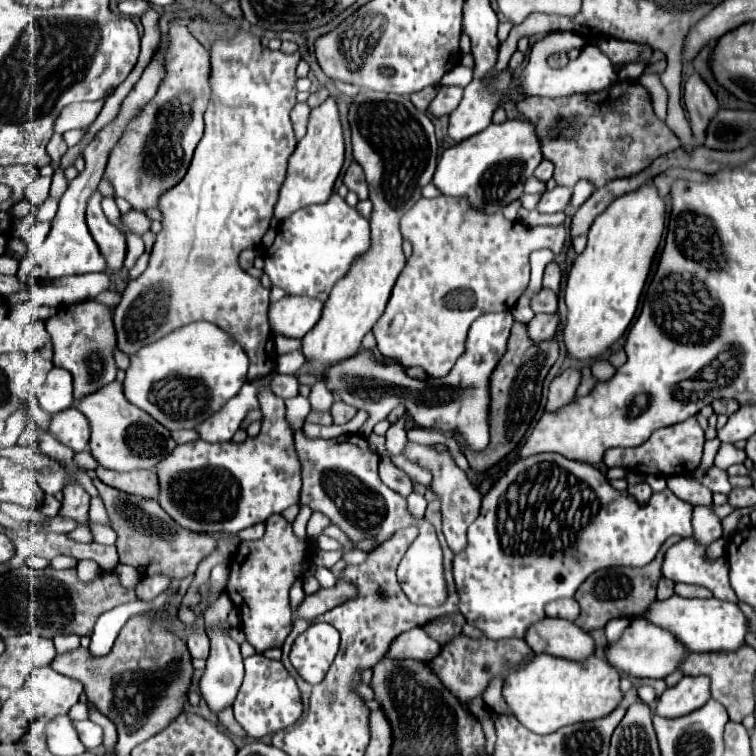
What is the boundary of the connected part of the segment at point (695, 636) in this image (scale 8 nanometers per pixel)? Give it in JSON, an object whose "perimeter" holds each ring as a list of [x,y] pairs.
{"perimeter":[[[671,595],[665,601],[657,601],[645,617],[637,619],[649,619],[657,627],[671,629],[673,637],[681,641],[681,645],[687,647],[687,651],[735,651],[743,641],[745,641],[745,615],[735,603],[729,601],[717,601],[715,597],[711,599],[683,599],[679,595]]]}

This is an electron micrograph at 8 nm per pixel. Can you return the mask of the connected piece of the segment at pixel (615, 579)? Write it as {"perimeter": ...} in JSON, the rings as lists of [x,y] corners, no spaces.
{"perimeter":[[[669,537],[669,541],[665,541],[665,545],[661,545],[657,557],[649,565],[645,565],[645,569],[609,567],[609,569],[601,569],[597,573],[591,573],[581,583],[581,587],[575,593],[575,599],[581,605],[581,613],[579,613],[577,621],[575,621],[575,625],[581,627],[581,629],[585,629],[589,633],[593,629],[605,627],[605,623],[609,619],[615,619],[615,617],[627,617],[627,619],[631,619],[631,617],[641,615],[655,601],[655,587],[657,587],[657,581],[661,579],[663,555],[677,541],[679,541],[679,537]]]}

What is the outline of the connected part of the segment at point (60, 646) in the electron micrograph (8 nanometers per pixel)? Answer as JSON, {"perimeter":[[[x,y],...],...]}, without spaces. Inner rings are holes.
{"perimeter":[[[61,635],[61,637],[55,637],[55,649],[57,653],[65,653],[65,651],[71,651],[71,649],[77,649],[79,647],[79,635]]]}

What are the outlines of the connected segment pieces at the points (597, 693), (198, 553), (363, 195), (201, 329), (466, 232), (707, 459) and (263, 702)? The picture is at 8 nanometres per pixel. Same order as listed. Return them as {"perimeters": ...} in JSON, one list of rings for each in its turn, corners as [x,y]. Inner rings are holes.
{"perimeters":[[[[535,655],[531,663],[511,673],[503,685],[503,697],[513,715],[533,733],[549,735],[571,723],[607,717],[623,701],[619,671],[605,659],[593,655],[589,661],[569,661],[551,655]]],[[[93,479],[93,483],[105,503],[109,523],[117,531],[119,563],[135,567],[141,575],[163,573],[169,579],[185,579],[193,575],[197,565],[215,549],[215,541],[209,539],[207,533],[193,533],[189,529],[183,529],[161,509],[155,499],[121,493],[119,489],[111,489],[99,479]]],[[[351,163],[349,169],[345,171],[345,177],[343,177],[343,183],[347,185],[349,191],[355,191],[359,201],[367,199],[369,191],[367,191],[367,183],[365,183],[365,175],[363,175],[363,169],[359,163]]],[[[203,321],[175,329],[161,341],[141,347],[129,359],[131,363],[123,381],[125,397],[169,431],[195,429],[217,413],[223,403],[241,391],[249,367],[249,359],[241,345],[217,325]]],[[[435,197],[435,199],[421,199],[417,201],[401,219],[401,233],[403,237],[407,237],[411,243],[413,243],[413,255],[407,259],[407,265],[405,269],[401,271],[395,287],[393,287],[393,293],[387,301],[387,307],[385,307],[385,313],[383,317],[377,321],[377,325],[373,327],[373,333],[375,333],[375,339],[377,339],[377,347],[381,349],[383,355],[389,355],[389,357],[397,357],[403,365],[407,367],[415,367],[415,365],[421,365],[427,375],[433,375],[433,377],[443,377],[451,371],[451,367],[455,365],[455,361],[459,359],[459,355],[465,351],[465,339],[467,339],[467,331],[469,331],[469,325],[481,315],[481,313],[493,313],[493,311],[507,311],[507,309],[513,309],[513,305],[517,303],[517,299],[523,295],[523,291],[527,289],[529,285],[529,255],[531,251],[535,249],[551,249],[553,253],[559,253],[563,251],[565,247],[565,241],[567,241],[567,233],[565,233],[565,227],[527,227],[523,225],[521,221],[507,221],[503,217],[503,213],[493,213],[493,217],[489,217],[489,213],[477,213],[477,209],[469,209],[469,201],[465,201],[465,197]]],[[[715,437],[715,439],[707,439],[705,441],[705,445],[703,445],[703,461],[701,461],[701,465],[699,465],[699,469],[693,473],[693,477],[695,479],[699,479],[699,473],[701,471],[705,471],[705,467],[709,467],[709,465],[713,465],[713,459],[715,459],[715,453],[717,453],[717,449],[719,449],[719,439]]],[[[263,653],[245,657],[245,679],[233,703],[233,713],[237,723],[245,729],[251,739],[263,739],[265,735],[273,735],[281,729],[287,729],[301,717],[303,703],[297,683],[287,673],[281,661],[267,659]]]]}

